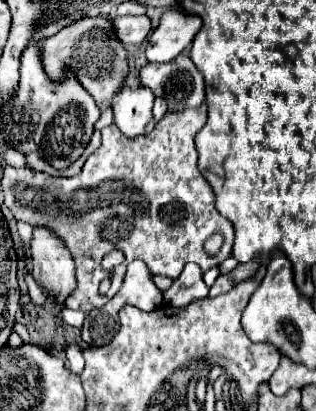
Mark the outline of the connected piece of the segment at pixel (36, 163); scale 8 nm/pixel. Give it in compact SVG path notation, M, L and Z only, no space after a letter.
M28 152L28 154L24 154L24 156L26 156L28 168L32 168L32 170L36 170L36 172L46 172L46 174L52 174L52 176L60 176L60 174L62 174L60 170L54 170L54 168L50 166L50 162L44 160L38 152Z

